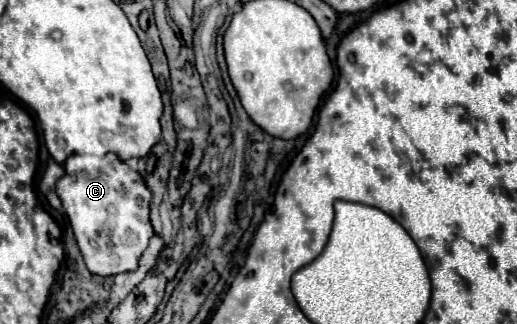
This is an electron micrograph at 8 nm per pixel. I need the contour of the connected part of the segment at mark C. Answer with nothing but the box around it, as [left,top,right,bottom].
[56,152,154,276]

